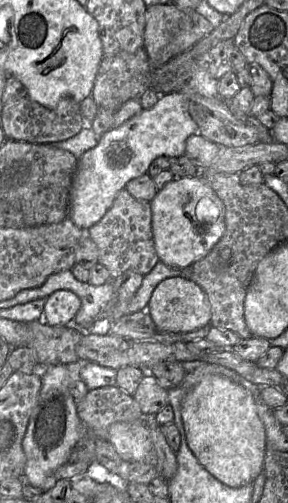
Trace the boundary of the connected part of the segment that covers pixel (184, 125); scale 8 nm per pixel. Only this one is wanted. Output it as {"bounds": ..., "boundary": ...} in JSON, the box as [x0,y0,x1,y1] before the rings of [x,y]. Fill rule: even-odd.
{"bounds":[69,90,199,230],"boundary":[[[183,90],[162,95],[150,110],[143,110],[118,128],[110,129],[100,139],[97,146],[85,152],[80,159],[73,177],[70,190],[69,218],[82,230],[88,230],[98,223],[111,208],[118,193],[127,184],[144,174],[152,162],[161,156],[175,159],[183,156],[188,138],[199,133],[197,123],[189,113],[189,98]]]}

